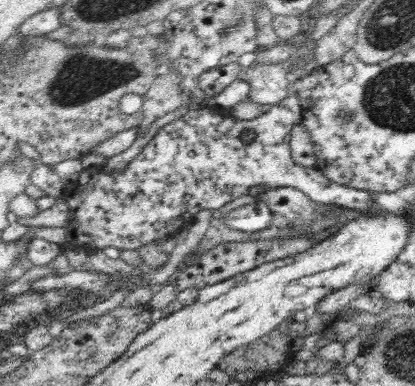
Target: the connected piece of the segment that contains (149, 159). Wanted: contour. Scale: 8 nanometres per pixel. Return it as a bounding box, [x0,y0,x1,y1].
[62,93,377,250]

